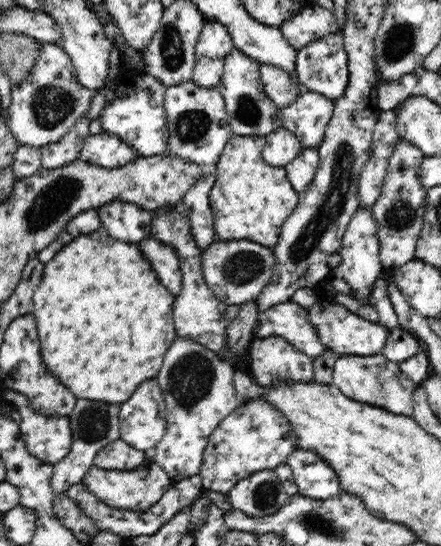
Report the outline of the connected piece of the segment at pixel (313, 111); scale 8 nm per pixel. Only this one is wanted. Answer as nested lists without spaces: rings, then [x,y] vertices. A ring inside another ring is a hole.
[[[303,90],[292,106],[280,110],[282,127],[301,142],[302,149],[318,149],[334,114],[334,106],[323,94]]]

